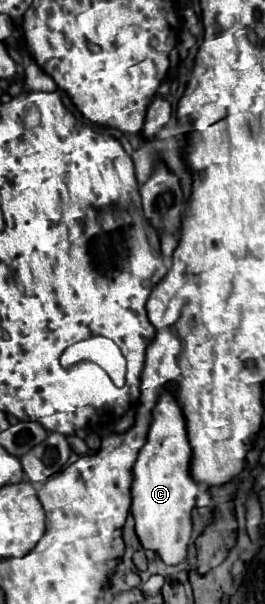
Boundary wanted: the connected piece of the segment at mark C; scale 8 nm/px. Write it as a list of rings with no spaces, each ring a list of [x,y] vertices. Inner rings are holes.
[[[165,391],[153,409],[147,443],[139,451],[133,467],[131,515],[135,519],[135,533],[141,547],[155,551],[167,565],[179,565],[185,561],[191,539],[191,511],[195,507],[199,485],[189,475],[189,461],[191,445],[187,441],[183,411],[171,391]]]

